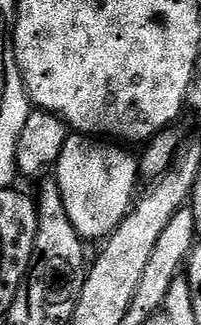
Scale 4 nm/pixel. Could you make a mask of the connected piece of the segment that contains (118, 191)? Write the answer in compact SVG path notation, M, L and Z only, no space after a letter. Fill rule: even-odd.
M74 132L67 137L60 152L56 167L60 196L64 196L64 208L68 208L68 216L84 240L109 238L110 233L126 219L136 201L140 162L135 155L133 158L121 148L126 149L118 144L103 144L93 137Z

